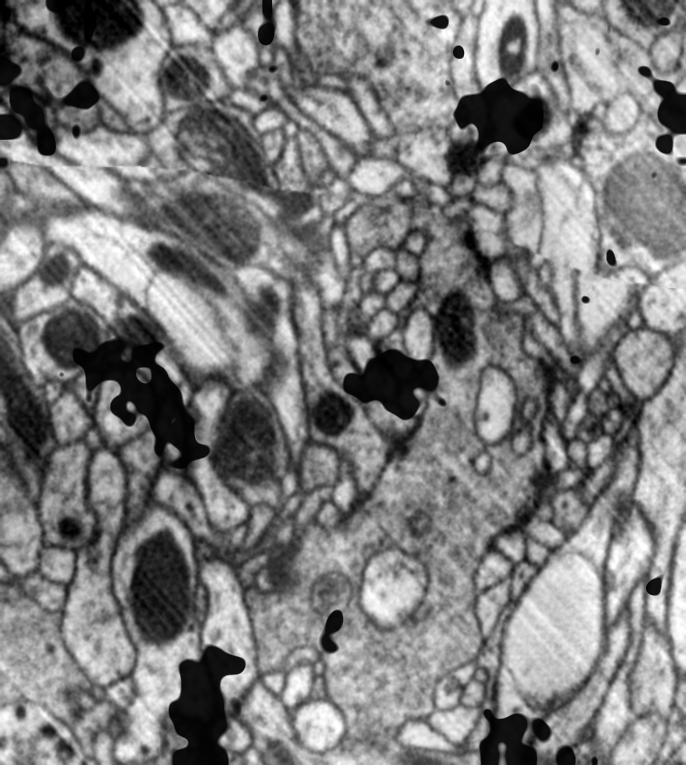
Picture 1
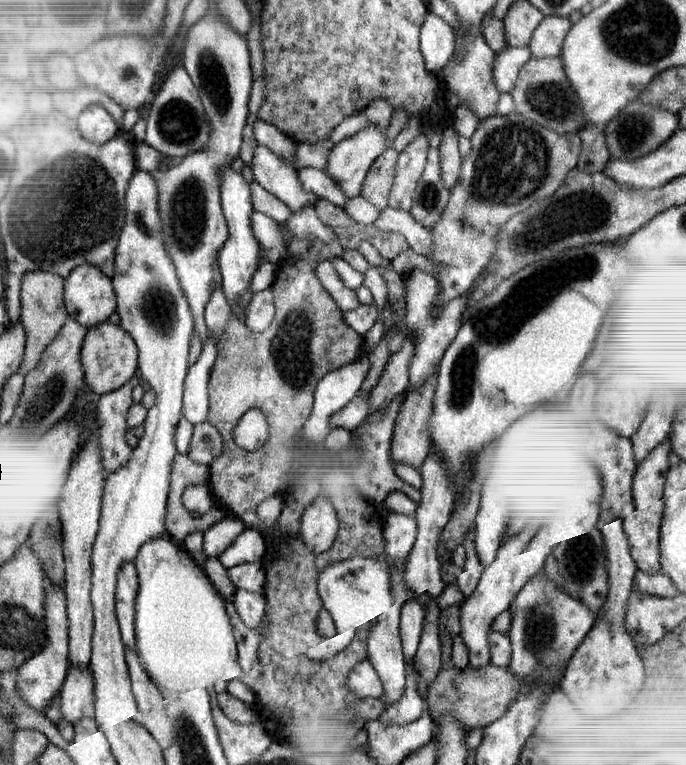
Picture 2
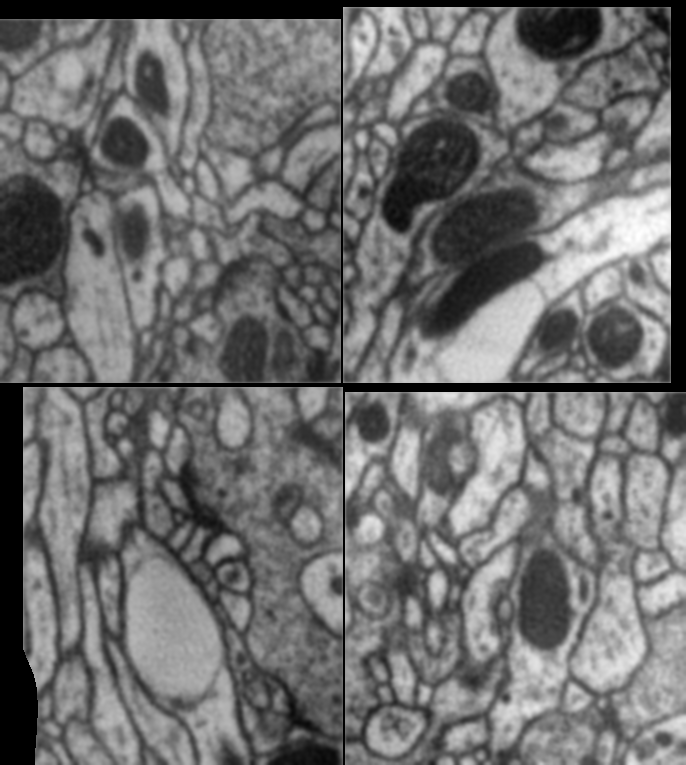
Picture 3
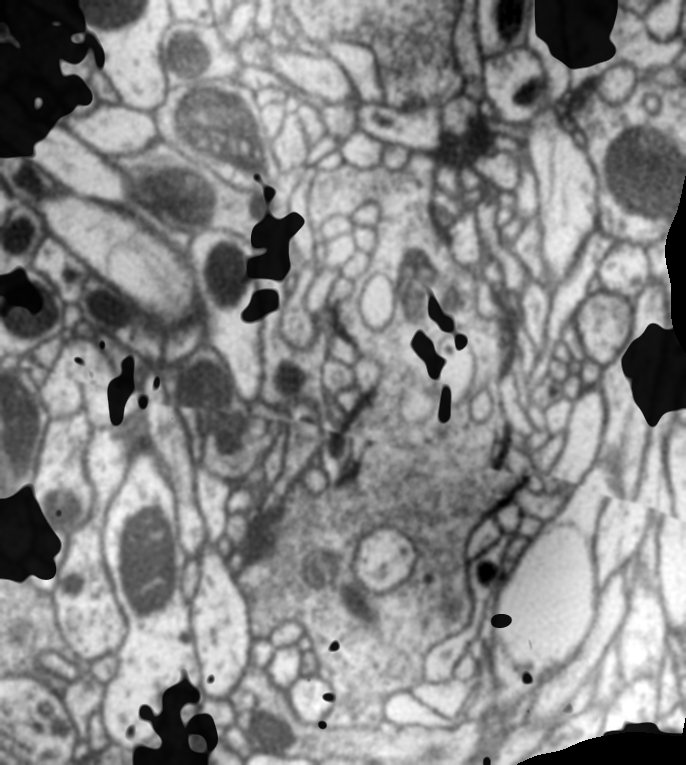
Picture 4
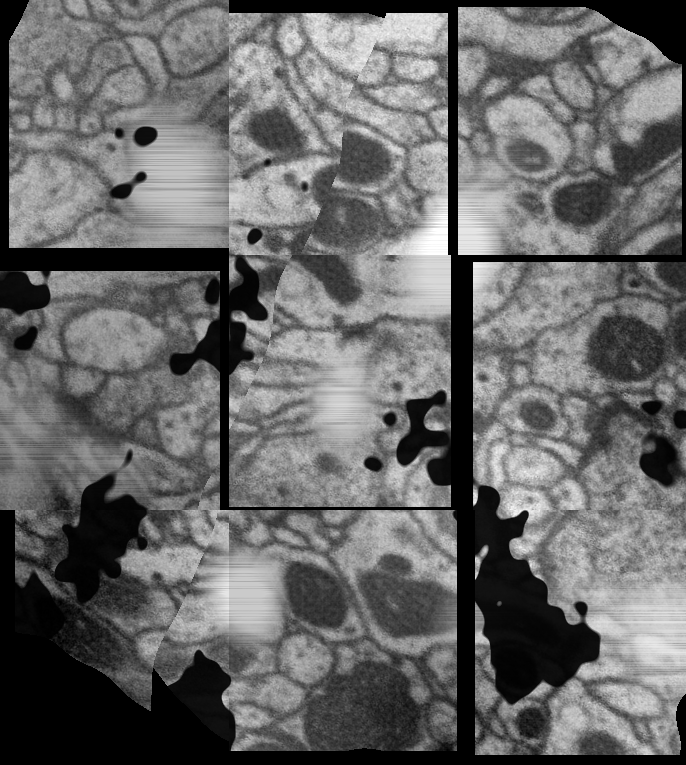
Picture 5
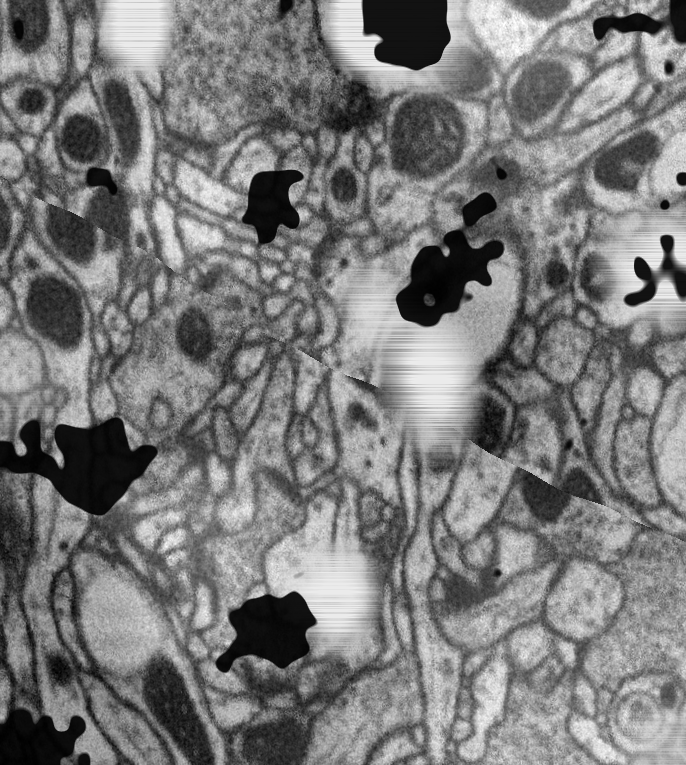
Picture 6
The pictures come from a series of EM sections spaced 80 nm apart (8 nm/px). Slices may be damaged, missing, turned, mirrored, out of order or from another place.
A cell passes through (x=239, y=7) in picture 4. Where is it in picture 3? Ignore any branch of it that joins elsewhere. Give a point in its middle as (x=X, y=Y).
(x=415, y=77)

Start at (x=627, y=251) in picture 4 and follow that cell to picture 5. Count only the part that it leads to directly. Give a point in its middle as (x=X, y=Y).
(x=306, y=660)

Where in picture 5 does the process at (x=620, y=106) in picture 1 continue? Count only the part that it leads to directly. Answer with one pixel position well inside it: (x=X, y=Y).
(x=445, y=724)

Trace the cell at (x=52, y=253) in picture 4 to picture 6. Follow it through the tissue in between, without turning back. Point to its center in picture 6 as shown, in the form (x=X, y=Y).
(x=602, y=224)

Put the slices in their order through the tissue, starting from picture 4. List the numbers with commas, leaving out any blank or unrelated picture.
4, 1, 3, 2, 6, 5

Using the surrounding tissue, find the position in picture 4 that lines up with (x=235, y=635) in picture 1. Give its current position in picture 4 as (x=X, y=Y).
(x=227, y=611)

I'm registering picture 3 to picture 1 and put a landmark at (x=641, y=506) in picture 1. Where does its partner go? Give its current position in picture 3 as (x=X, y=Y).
(x=87, y=506)

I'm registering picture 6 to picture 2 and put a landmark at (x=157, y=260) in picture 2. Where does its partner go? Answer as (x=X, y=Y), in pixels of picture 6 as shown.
(x=49, y=259)

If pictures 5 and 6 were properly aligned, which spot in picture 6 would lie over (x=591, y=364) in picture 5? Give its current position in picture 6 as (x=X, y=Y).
(x=406, y=160)

